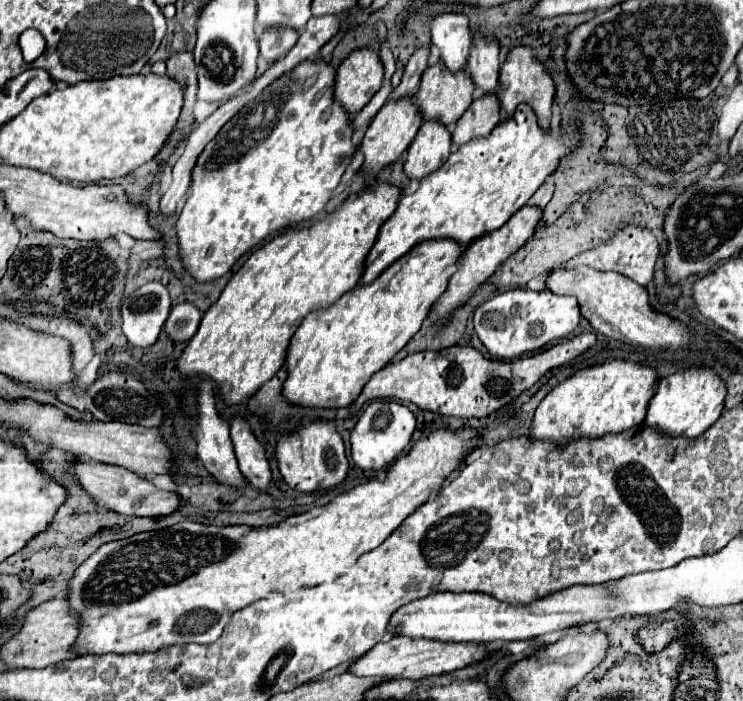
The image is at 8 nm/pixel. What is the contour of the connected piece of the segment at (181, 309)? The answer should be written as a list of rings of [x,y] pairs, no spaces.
[[[179,303],[171,309],[171,315],[165,323],[165,331],[177,341],[189,341],[197,333],[199,321],[201,311],[193,303]]]

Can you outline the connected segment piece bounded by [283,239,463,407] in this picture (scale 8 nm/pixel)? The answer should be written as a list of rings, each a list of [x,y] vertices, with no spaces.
[[[429,239],[415,245],[407,255],[391,263],[373,283],[355,287],[341,295],[333,307],[313,309],[299,325],[291,339],[285,367],[289,377],[283,385],[283,395],[297,405],[307,407],[347,407],[361,393],[373,373],[383,369],[421,329],[433,303],[445,293],[449,277],[457,271],[457,261],[463,247],[455,239]]]

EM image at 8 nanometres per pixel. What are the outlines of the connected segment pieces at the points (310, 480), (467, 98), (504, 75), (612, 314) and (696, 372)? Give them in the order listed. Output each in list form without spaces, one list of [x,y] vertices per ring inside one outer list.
[[[311,421],[301,425],[293,433],[277,437],[275,457],[277,457],[277,467],[283,481],[289,487],[303,493],[337,487],[339,483],[343,483],[349,469],[349,463],[345,457],[345,445],[333,421]]]
[[[439,59],[435,65],[429,65],[425,69],[425,75],[421,79],[419,91],[413,95],[413,101],[415,101],[415,105],[419,105],[425,119],[439,119],[445,125],[453,125],[461,117],[461,113],[471,105],[473,91],[475,91],[475,87],[469,79],[467,69],[461,69],[457,73],[453,73]]]
[[[513,47],[501,67],[499,75],[499,87],[497,87],[497,97],[501,101],[501,109],[505,111],[505,117],[511,117],[515,113],[515,107],[519,103],[529,103],[533,111],[537,113],[537,119],[543,127],[549,127],[551,123],[551,103],[553,103],[553,79],[545,71],[545,67],[535,59],[533,51],[529,47]]]
[[[585,265],[575,269],[557,267],[549,273],[545,285],[555,295],[573,295],[579,301],[581,315],[591,323],[591,327],[611,339],[645,347],[677,349],[683,347],[691,337],[689,329],[683,323],[673,321],[663,313],[651,311],[647,303],[647,291],[619,273],[603,273]]]
[[[691,367],[687,371],[677,371],[659,381],[657,393],[649,403],[645,423],[653,431],[663,431],[671,437],[695,439],[695,435],[705,433],[719,419],[725,395],[727,387],[711,367]]]

